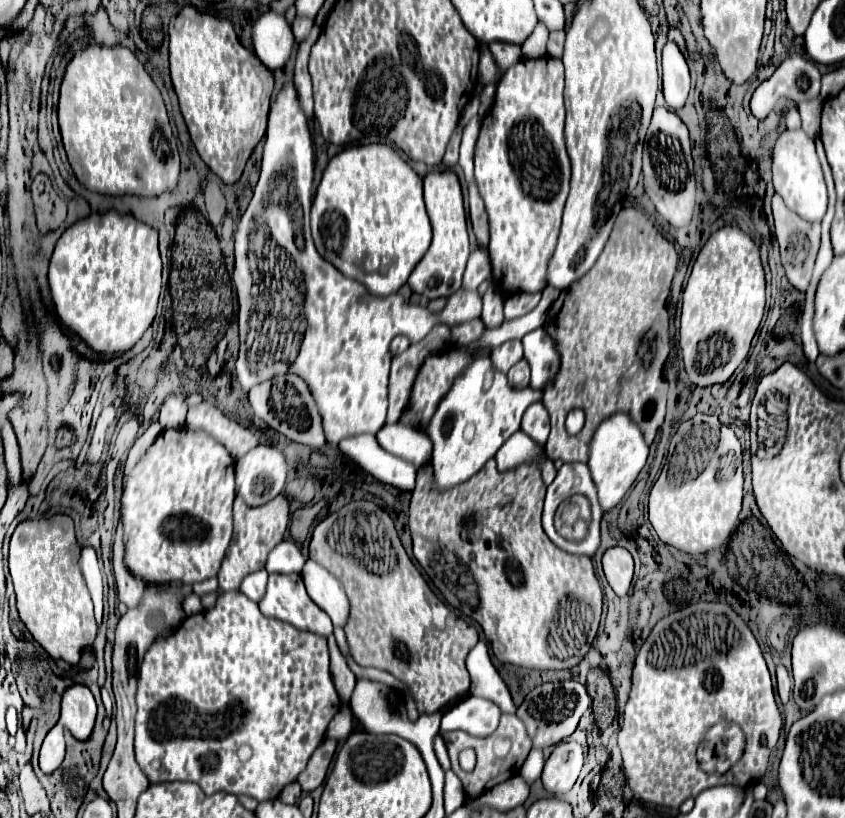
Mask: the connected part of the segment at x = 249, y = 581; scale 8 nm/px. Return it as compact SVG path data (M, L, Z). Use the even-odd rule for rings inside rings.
M259 570L259 572L253 572L249 574L243 582L241 582L241 592L251 598L253 602L259 602L263 596L265 596L265 586L267 586L267 570Z

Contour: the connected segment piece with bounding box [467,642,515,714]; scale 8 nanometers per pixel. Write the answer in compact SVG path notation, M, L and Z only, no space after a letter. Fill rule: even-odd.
M479 642L469 652L467 670L471 676L471 686L473 686L475 696L495 702L503 712L509 712L509 714L515 712L515 704L511 700L511 694L509 694L505 682L501 680L499 672L495 670L495 666L491 664L489 648L485 642Z

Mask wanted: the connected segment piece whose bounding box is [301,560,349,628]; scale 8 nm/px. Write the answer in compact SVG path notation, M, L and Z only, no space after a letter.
M313 560L305 562L301 576L311 600L329 614L333 626L343 628L349 620L349 598L341 582L329 570L325 570L321 564Z

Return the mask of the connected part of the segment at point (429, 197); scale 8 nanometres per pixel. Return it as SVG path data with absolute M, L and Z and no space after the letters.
M429 172L425 176L425 206L433 226L433 242L421 262L411 272L409 286L413 292L421 292L429 298L451 296L461 288L461 278L469 258L467 216L463 208L459 178L455 176L455 172Z

